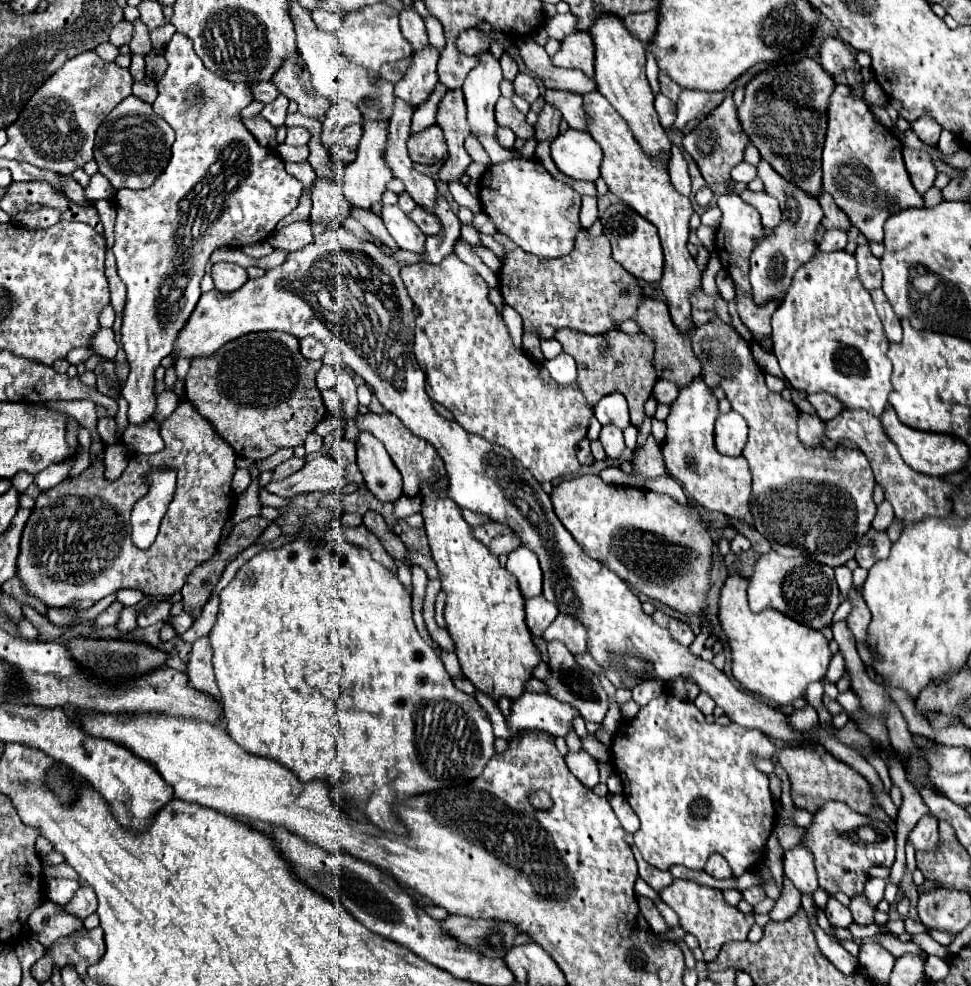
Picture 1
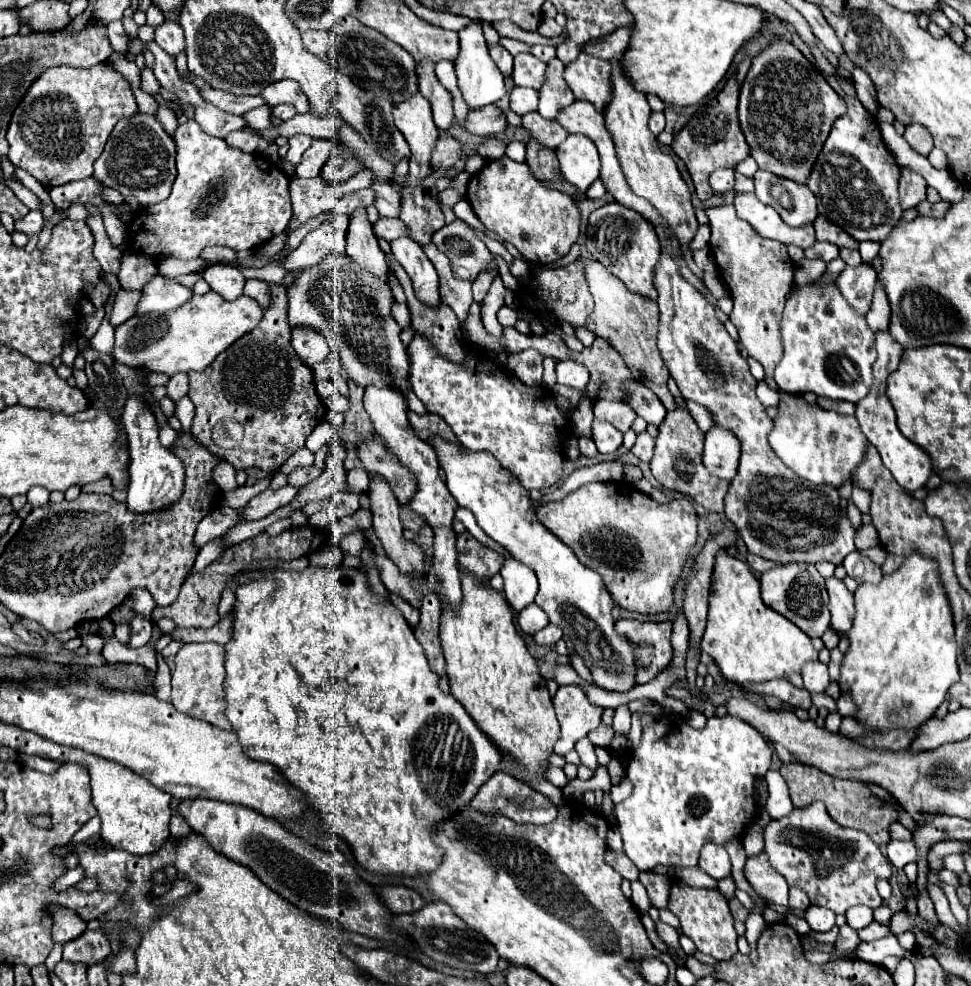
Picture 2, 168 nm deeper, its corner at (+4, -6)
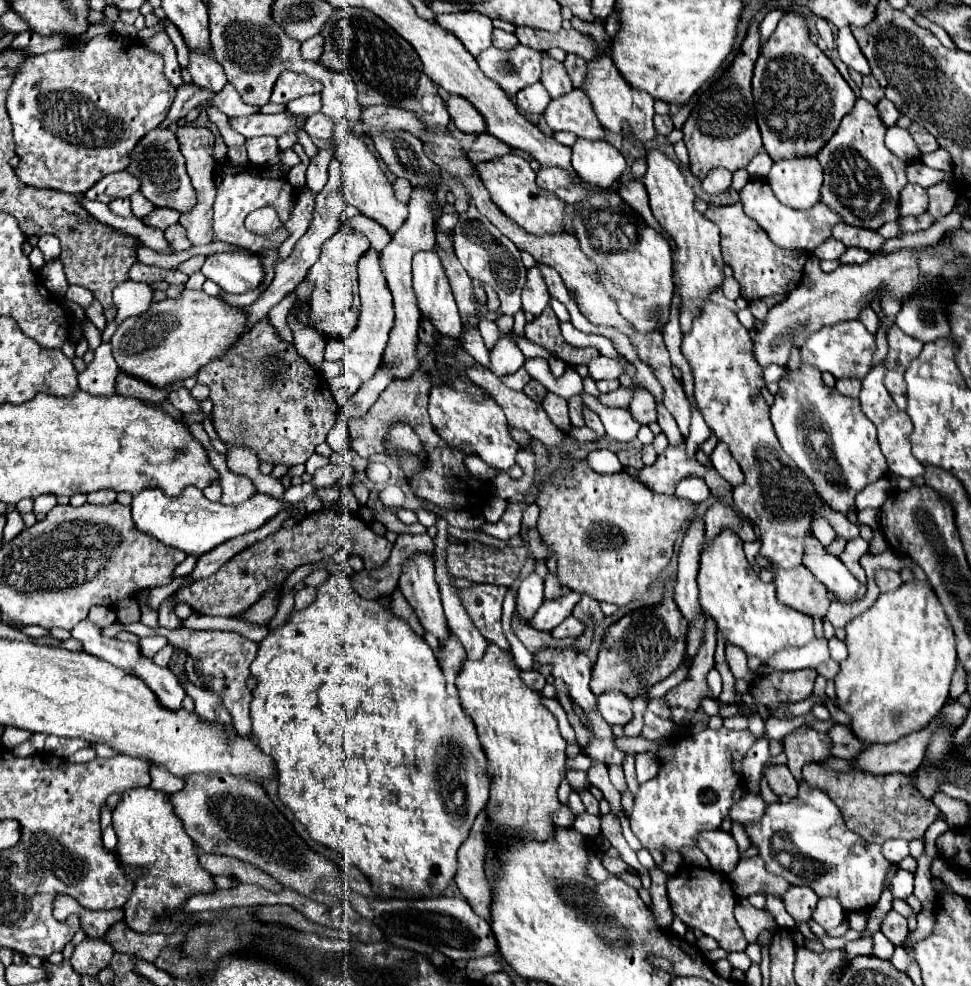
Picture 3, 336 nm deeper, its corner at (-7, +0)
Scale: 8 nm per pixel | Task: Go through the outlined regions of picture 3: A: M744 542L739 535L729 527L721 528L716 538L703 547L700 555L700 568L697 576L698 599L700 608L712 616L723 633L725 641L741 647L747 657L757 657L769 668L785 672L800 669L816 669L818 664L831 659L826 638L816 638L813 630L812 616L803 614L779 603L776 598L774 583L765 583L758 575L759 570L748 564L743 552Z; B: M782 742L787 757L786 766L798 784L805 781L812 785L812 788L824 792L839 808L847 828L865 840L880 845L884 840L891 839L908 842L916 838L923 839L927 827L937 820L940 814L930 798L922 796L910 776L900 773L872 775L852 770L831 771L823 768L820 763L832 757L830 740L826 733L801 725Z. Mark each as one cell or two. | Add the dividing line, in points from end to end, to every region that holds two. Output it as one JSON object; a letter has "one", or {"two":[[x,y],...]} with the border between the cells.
{"A":{"two":[[815,638],[804,645],[782,647],[775,651],[764,663]]},"B":{"two":[[819,763],[809,762],[801,768],[801,778],[803,780]]}}

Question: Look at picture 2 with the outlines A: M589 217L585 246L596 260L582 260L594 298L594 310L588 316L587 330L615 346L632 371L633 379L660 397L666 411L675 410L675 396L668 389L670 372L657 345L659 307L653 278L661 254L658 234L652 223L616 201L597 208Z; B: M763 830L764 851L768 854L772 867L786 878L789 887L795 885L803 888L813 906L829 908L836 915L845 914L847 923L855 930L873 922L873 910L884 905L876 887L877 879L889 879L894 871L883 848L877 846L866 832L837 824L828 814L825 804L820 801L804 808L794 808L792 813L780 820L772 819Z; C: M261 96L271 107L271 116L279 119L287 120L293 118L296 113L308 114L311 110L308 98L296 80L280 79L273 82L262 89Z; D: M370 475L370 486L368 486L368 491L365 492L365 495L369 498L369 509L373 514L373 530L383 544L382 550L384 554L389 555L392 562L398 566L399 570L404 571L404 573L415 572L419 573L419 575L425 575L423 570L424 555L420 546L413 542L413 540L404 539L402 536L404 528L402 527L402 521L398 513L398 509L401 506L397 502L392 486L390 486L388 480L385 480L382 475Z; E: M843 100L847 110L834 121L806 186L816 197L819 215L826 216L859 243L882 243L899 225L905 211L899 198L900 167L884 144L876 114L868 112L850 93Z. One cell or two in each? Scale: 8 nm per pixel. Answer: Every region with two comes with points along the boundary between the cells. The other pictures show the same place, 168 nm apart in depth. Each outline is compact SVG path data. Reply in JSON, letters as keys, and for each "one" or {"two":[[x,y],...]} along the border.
{"A":{"two":[[595,260],[598,260],[629,289],[656,301]]},"B":{"two":[[872,910],[864,903],[858,903],[852,905],[845,913]]},"C":{"two":[[271,107],[278,103],[287,103],[297,112]]},"D":"one","E":"one"}

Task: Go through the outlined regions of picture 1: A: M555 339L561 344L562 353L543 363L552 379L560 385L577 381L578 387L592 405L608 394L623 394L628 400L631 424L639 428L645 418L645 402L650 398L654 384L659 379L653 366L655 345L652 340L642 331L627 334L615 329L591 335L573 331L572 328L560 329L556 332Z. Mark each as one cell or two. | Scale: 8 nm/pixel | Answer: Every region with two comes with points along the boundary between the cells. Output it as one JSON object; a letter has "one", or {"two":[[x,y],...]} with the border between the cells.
{"A":{"two":[[562,351],[569,353],[575,361],[577,380]]}}

